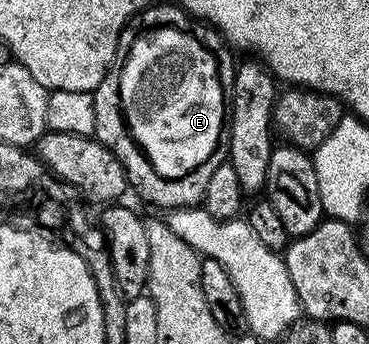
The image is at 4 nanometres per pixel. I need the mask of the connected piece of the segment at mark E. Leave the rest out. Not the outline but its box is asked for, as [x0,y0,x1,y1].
[110,20,232,210]

